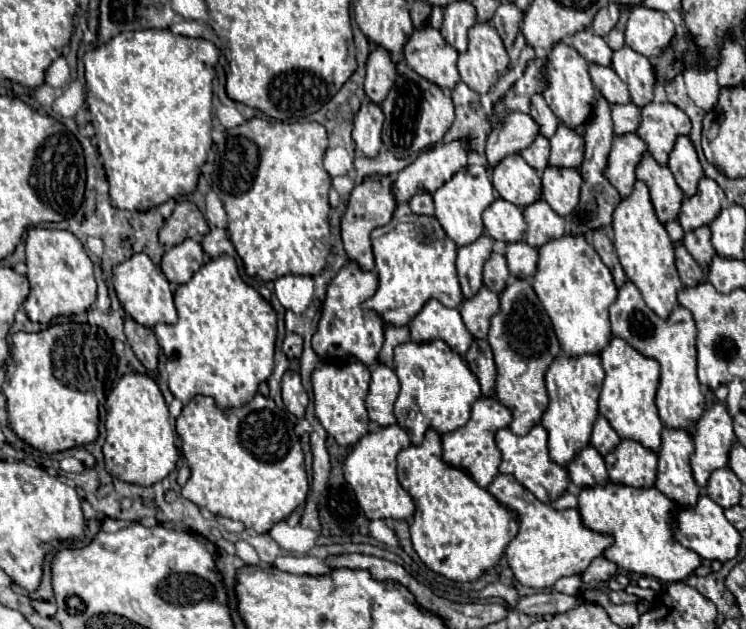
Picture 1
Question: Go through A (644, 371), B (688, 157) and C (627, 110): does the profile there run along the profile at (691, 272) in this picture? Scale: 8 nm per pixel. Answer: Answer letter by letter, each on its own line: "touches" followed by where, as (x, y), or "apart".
A: apart
B: apart
C: apart

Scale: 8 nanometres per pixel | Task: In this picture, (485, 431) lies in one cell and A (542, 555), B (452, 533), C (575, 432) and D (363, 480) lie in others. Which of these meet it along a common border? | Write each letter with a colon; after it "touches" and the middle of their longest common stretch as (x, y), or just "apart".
A: touches (492, 481)
B: touches (456, 467)
C: apart
D: apart

